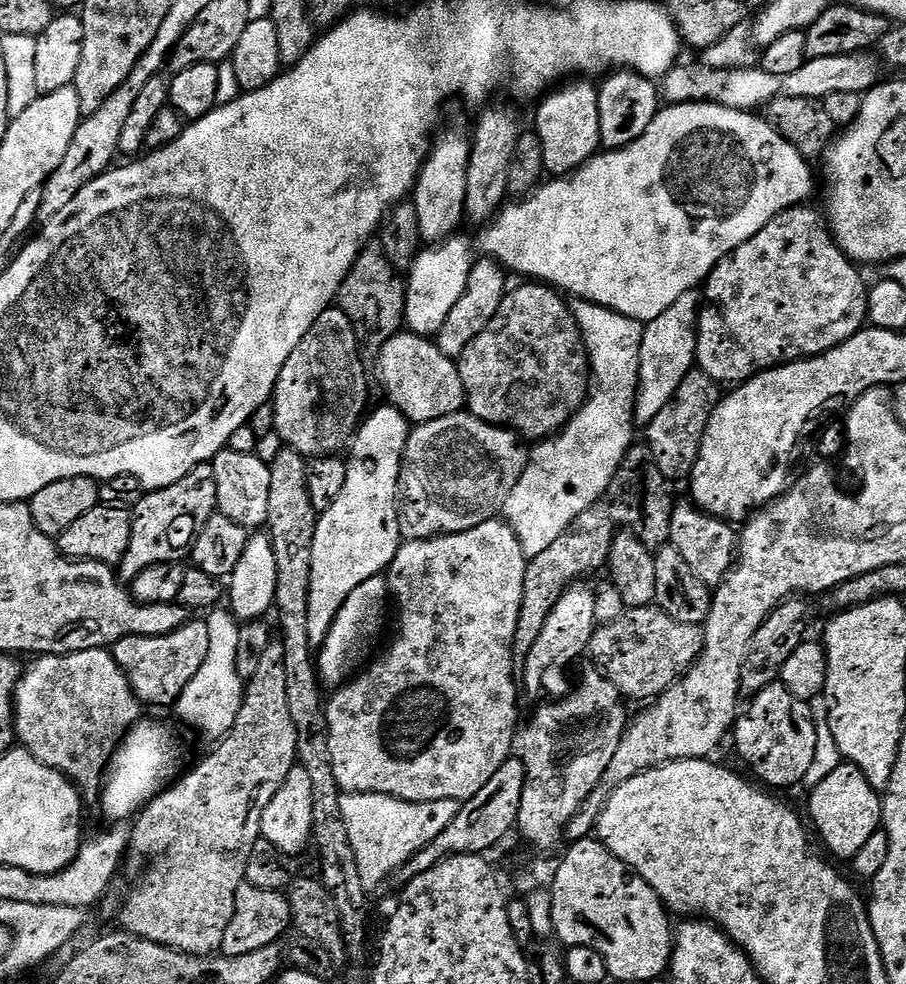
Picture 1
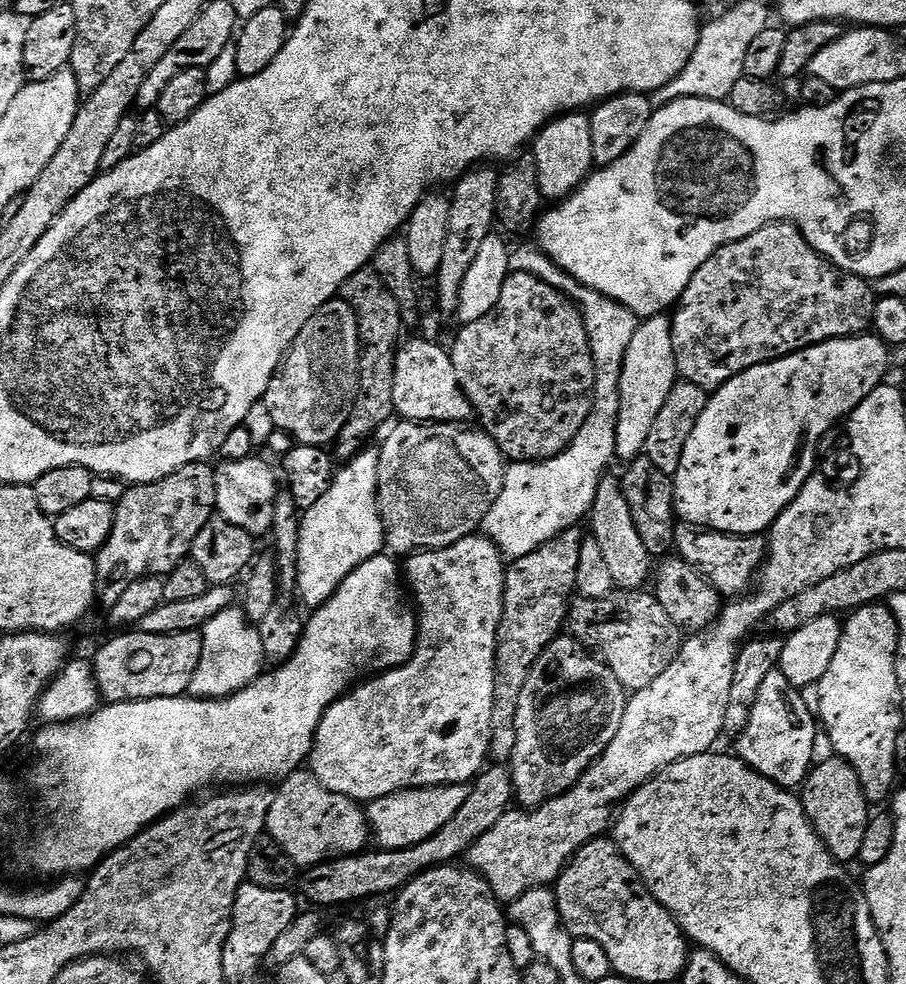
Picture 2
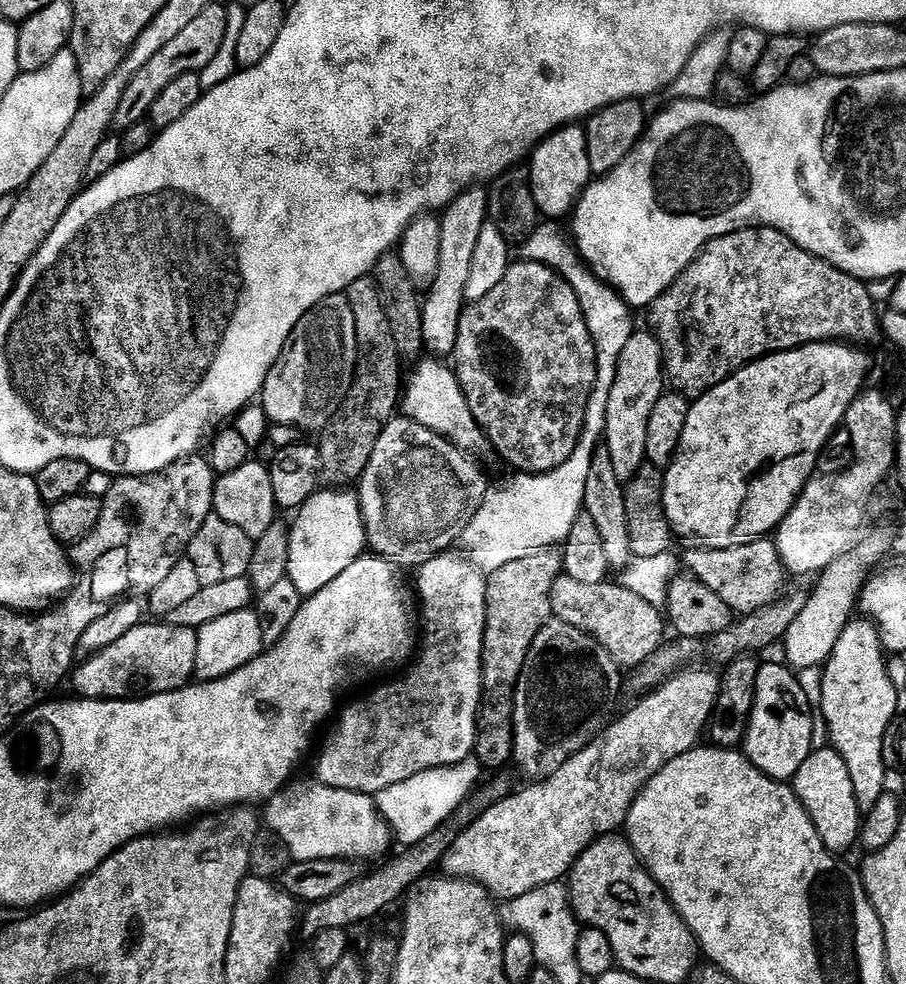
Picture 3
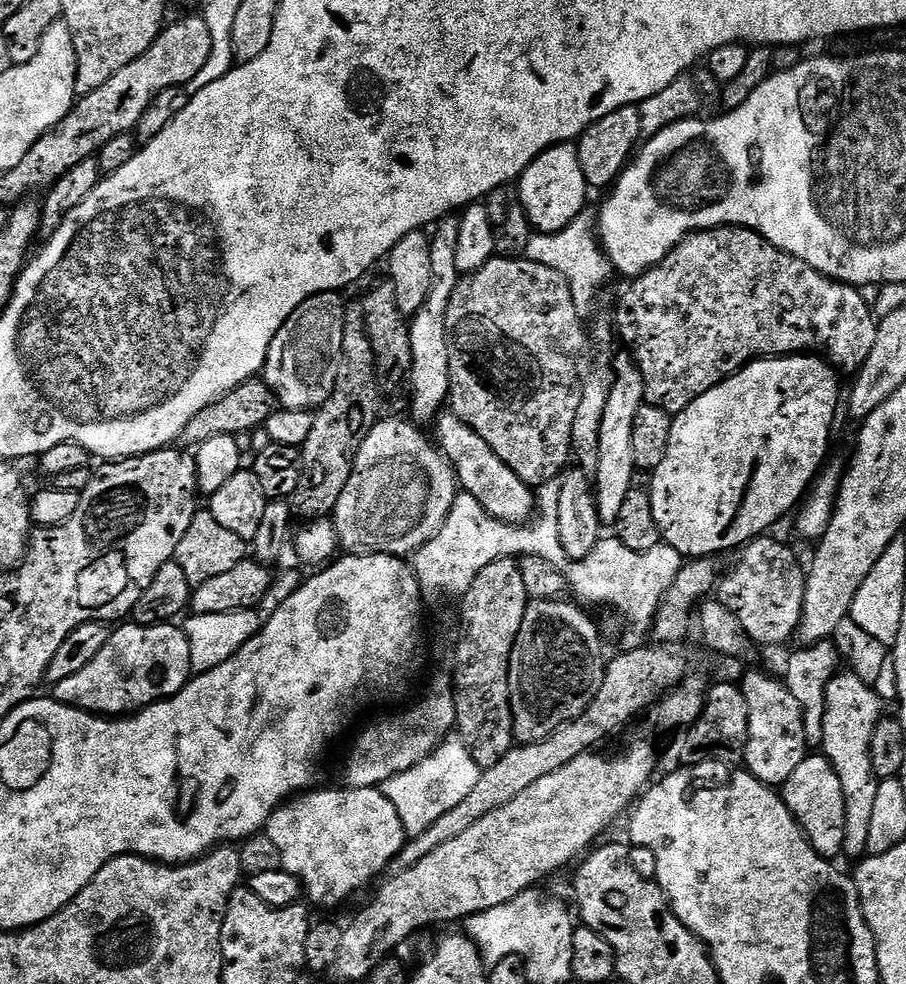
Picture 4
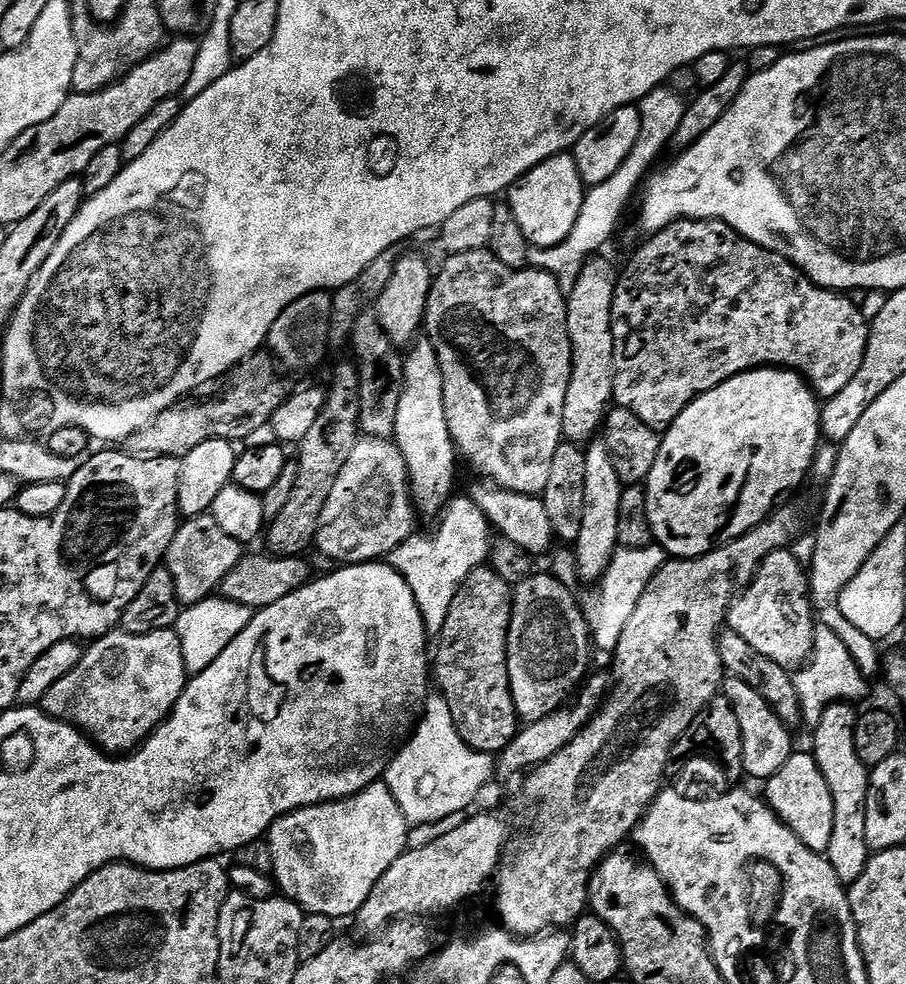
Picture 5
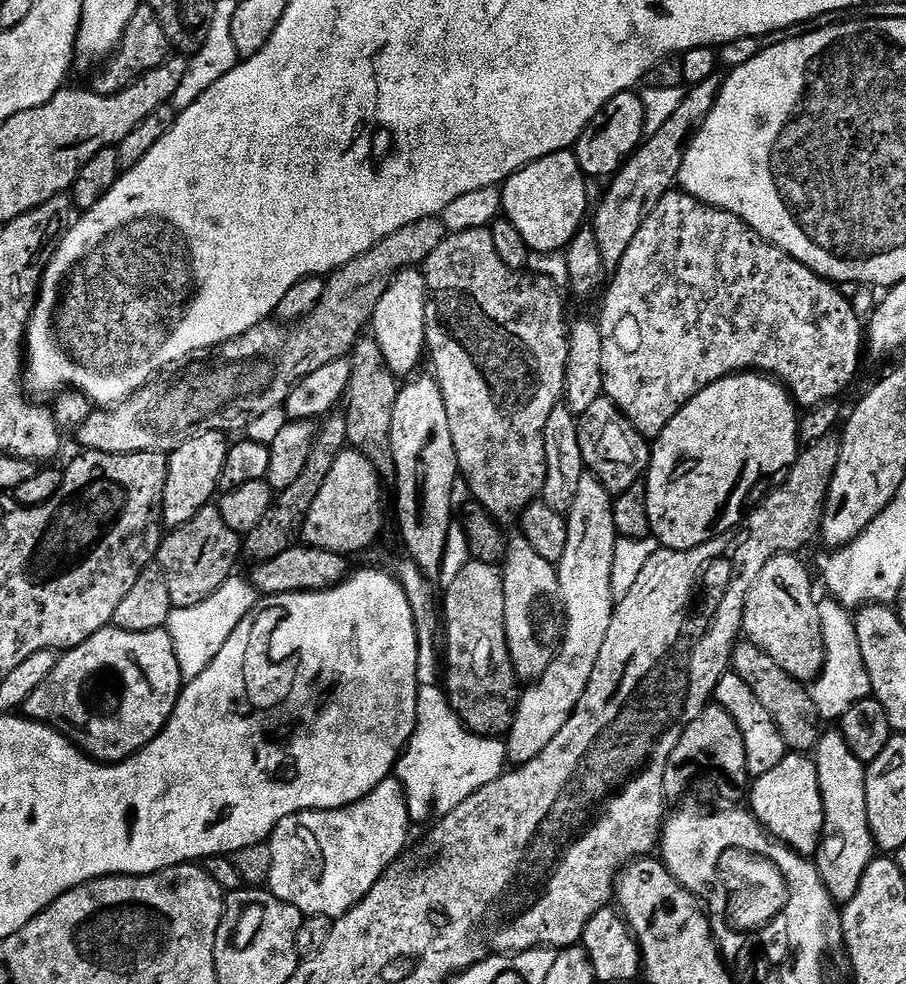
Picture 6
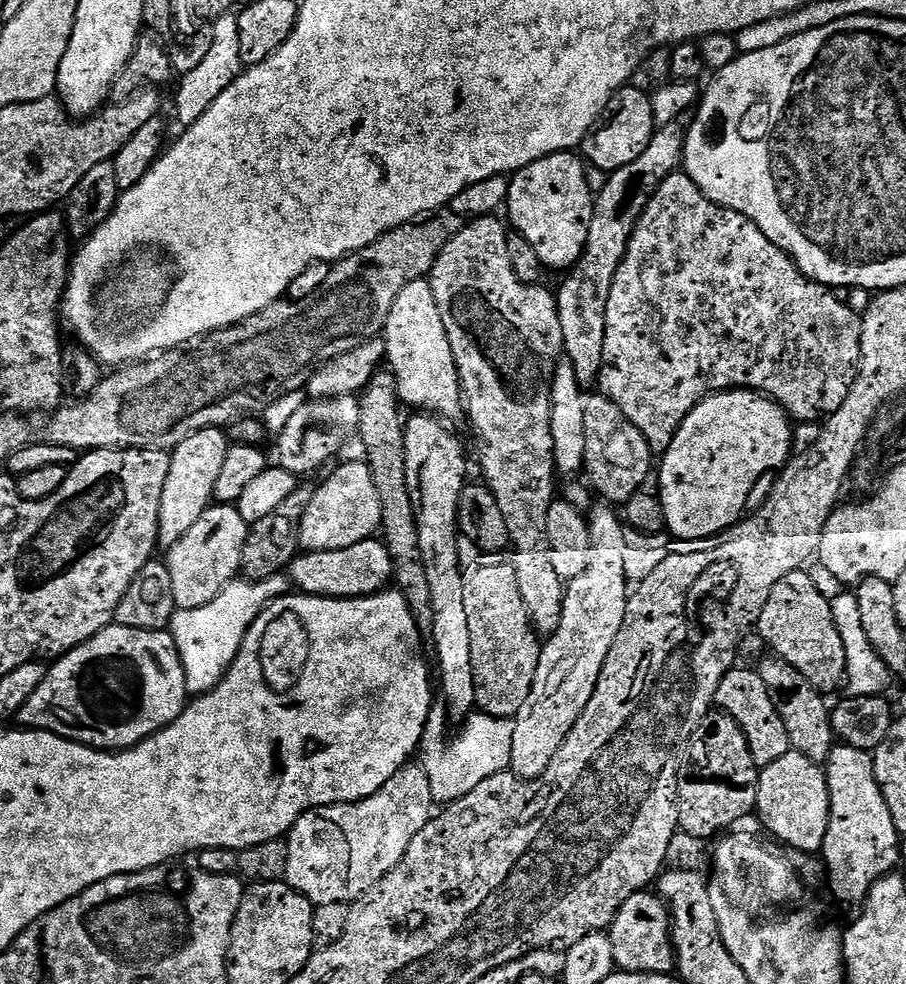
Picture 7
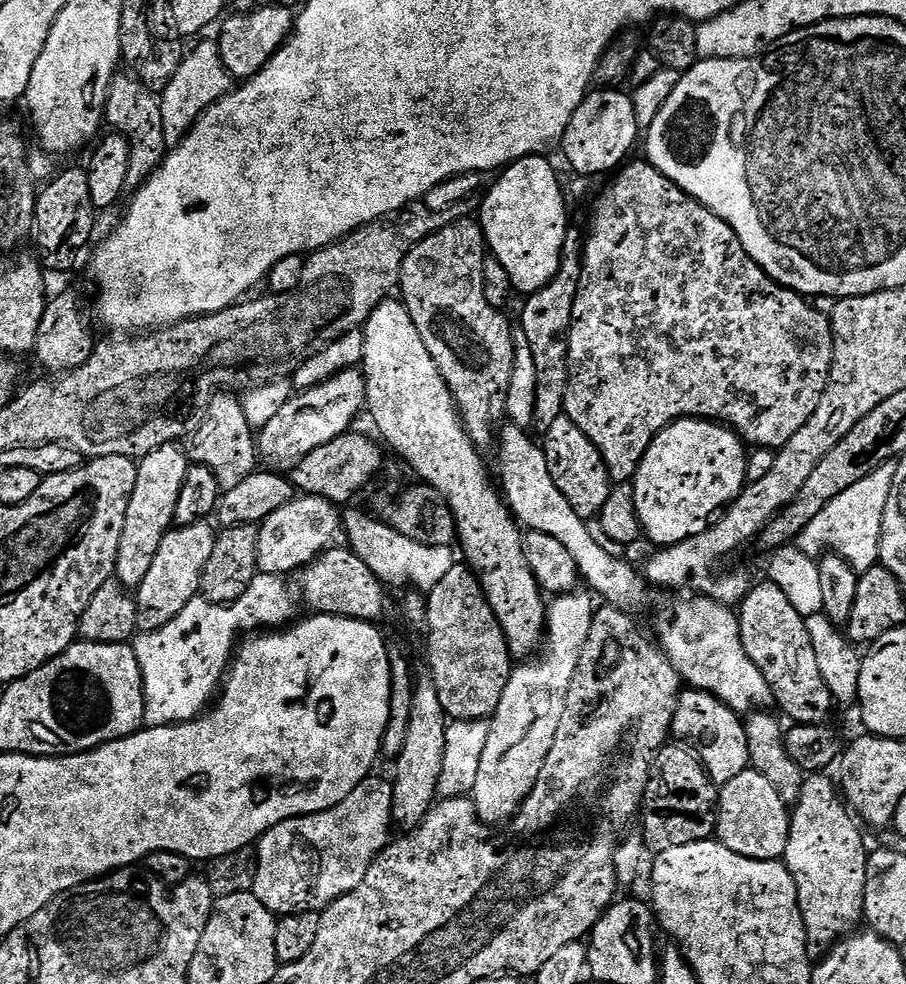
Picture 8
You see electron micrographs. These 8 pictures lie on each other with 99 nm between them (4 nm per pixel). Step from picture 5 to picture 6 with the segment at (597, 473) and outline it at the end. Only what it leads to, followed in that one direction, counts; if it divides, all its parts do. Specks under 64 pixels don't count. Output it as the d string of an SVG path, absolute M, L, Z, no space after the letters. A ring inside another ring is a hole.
M586 474L578 482L578 490L574 498L574 506L566 513L568 533L566 534L565 553L558 563L560 574L560 598L562 615L564 618L564 631L558 645L556 656L551 666L545 670L535 681L533 688L523 689L516 705L516 716L512 719L512 726L506 733L506 747L508 758L513 765L529 764L550 742L554 742L554 736L575 712L579 699L586 694L590 674L594 674L594 665L598 663L598 654L602 654L602 642L606 642L606 630L612 625L612 610L614 597L611 590L611 576L614 570L616 558L616 544L618 535L615 528L615 514L613 512L613 493L598 482L598 478Z

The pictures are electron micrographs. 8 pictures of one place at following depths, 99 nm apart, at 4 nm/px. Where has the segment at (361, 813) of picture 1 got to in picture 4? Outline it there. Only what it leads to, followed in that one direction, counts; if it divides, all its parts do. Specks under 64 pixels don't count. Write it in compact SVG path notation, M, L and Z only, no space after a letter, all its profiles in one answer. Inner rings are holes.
M445 738L422 762L405 772L394 774L394 778L384 783L382 791L390 802L394 802L398 818L402 818L405 837L411 838L430 830L430 826L434 826L434 822L438 822L446 810L454 810L454 806L458 806L458 802L462 802L477 785L481 771L470 750L466 750L459 738Z

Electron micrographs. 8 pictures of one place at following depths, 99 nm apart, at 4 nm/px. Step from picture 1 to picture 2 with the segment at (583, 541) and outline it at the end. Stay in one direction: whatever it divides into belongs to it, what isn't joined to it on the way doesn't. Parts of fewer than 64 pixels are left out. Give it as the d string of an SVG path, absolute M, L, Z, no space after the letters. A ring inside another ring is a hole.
M579 527L567 528L538 550L511 561L504 573L504 613L500 635L496 637L496 709L492 715L492 745L488 751L497 765L507 765L514 754L514 718L522 686L526 686L526 678L542 650L561 635L565 627L570 597L576 587L580 531Z

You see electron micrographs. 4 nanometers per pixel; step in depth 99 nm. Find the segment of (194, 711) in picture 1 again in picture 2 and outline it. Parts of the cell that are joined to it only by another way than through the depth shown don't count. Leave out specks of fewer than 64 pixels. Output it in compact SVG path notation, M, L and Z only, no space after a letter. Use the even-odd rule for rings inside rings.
M230 607L221 614L215 615L210 622L204 624L201 629L202 658L199 659L198 669L191 678L187 695L193 699L224 699L242 689L248 683L252 683L256 676L261 673L261 664L265 663L265 654L262 640L255 625L252 625L241 609Z

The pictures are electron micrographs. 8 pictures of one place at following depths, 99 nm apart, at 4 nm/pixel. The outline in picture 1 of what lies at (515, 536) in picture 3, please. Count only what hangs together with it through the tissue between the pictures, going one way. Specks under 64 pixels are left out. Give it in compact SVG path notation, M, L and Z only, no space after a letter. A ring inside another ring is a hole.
M573 299L570 307L588 351L588 366L594 383L591 385L588 399L576 411L571 422L555 436L537 443L531 449L528 465L522 470L522 478L518 478L518 486L510 490L510 498L506 498L504 503L502 519L512 527L524 555L529 558L542 554L542 550L547 550L552 543L558 542L558 537L570 526L570 522L574 522L574 518L578 518L578 514L582 514L582 510L594 508L599 504L628 448L634 443L632 428L634 429L636 424L636 391L640 385L638 362L644 324L589 300Z

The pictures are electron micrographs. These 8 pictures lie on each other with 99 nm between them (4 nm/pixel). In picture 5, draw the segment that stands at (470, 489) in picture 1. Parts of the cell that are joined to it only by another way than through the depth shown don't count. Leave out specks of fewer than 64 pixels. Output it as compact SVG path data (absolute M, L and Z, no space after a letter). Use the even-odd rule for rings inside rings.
M361 438L350 450L350 458L346 458L330 498L326 498L314 544L317 549L320 547L322 555L340 560L336 562L344 566L376 562L414 535L416 520L412 484L400 448L391 439Z

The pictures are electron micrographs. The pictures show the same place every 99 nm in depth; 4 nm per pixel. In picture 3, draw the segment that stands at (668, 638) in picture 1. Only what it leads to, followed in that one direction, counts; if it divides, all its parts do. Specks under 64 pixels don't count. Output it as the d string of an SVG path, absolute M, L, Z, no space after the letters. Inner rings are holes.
M560 573L551 587L551 608L553 617L562 620L592 637L616 660L617 665L636 668L647 661L663 643L662 632L666 629L661 611L650 605L644 598L621 585L604 581L602 583L579 582L568 574Z

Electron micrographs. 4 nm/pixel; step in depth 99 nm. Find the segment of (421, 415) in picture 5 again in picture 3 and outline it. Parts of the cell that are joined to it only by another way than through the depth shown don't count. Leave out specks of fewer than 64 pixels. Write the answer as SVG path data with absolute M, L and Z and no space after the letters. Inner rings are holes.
M473 186L443 209L440 216L442 246L438 249L438 278L426 289L422 300L422 341L436 358L448 358L455 353L458 342L458 322L466 307L466 282L470 282L470 262L474 262L474 245L488 219L488 188Z

